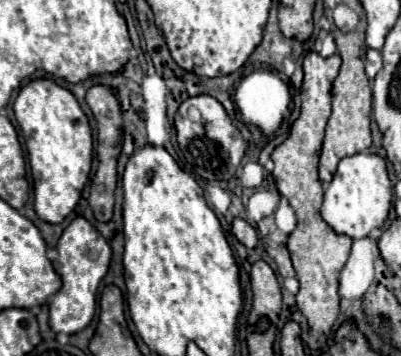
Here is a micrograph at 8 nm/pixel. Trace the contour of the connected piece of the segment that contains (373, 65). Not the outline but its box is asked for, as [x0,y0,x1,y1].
[365,50,383,80]

